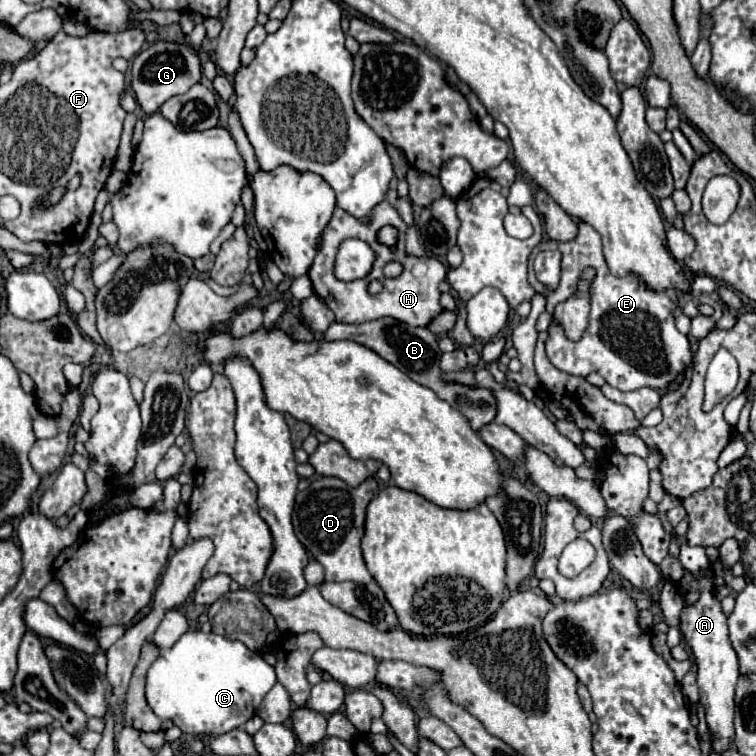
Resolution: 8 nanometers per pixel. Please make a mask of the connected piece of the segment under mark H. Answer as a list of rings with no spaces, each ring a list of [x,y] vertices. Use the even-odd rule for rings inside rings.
[[[381,202],[379,206],[375,206],[375,214],[371,224],[363,226],[363,222],[355,222],[355,218],[351,218],[347,212],[335,208],[329,224],[325,226],[325,230],[321,232],[319,240],[317,240],[317,256],[309,268],[309,278],[313,284],[313,290],[319,298],[325,300],[325,304],[333,310],[335,320],[343,322],[343,324],[355,324],[355,322],[369,322],[371,318],[383,318],[383,316],[391,316],[399,322],[405,322],[409,326],[427,326],[443,308],[439,304],[439,282],[445,280],[445,266],[437,260],[437,258],[413,258],[405,254],[405,222],[401,220],[401,216],[397,214],[397,210],[389,204],[389,202]],[[383,226],[393,226],[397,230],[397,238],[401,238],[395,246],[385,246],[377,240],[377,234]],[[345,238],[361,238],[365,242],[371,244],[371,248],[377,252],[377,260],[373,270],[369,272],[367,278],[363,280],[355,280],[355,282],[339,282],[333,274],[333,260],[335,260],[335,252],[339,248],[339,244]],[[391,260],[399,260],[403,264],[403,274],[395,280],[385,278],[383,276],[383,266]],[[371,280],[379,280],[383,284],[383,290],[379,294],[369,294],[367,286]]]

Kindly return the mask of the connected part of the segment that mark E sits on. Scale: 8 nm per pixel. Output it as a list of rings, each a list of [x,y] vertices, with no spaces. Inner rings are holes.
[[[579,222],[579,234],[573,240],[563,244],[537,244],[533,248],[529,256],[529,284],[541,294],[545,294],[547,288],[535,278],[531,266],[537,252],[541,250],[561,250],[563,254],[561,286],[555,292],[547,294],[549,314],[553,314],[553,308],[559,302],[565,302],[575,292],[583,268],[593,266],[597,270],[591,288],[593,298],[591,298],[589,328],[585,330],[585,336],[579,342],[571,342],[565,334],[561,334],[561,330],[549,330],[549,338],[545,342],[547,356],[559,370],[565,370],[573,376],[587,376],[591,372],[597,372],[613,388],[631,392],[645,386],[653,390],[663,390],[691,366],[693,352],[689,338],[677,330],[673,318],[673,310],[677,308],[677,292],[673,288],[655,292],[649,290],[635,274],[613,276],[601,254],[599,234],[589,224]]]

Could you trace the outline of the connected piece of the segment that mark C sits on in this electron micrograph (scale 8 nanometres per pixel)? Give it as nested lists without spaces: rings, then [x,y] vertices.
[[[189,630],[151,664],[145,696],[149,708],[159,718],[171,720],[183,734],[225,734],[255,716],[259,702],[275,682],[273,666],[241,640]]]

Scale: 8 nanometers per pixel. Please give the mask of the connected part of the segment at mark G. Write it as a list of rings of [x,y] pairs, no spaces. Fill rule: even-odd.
[[[155,42],[147,50],[141,50],[131,66],[131,88],[135,92],[135,100],[141,110],[151,116],[159,110],[159,106],[179,94],[185,94],[191,86],[201,80],[201,62],[199,56],[183,46],[183,44],[169,44],[169,42]]]

